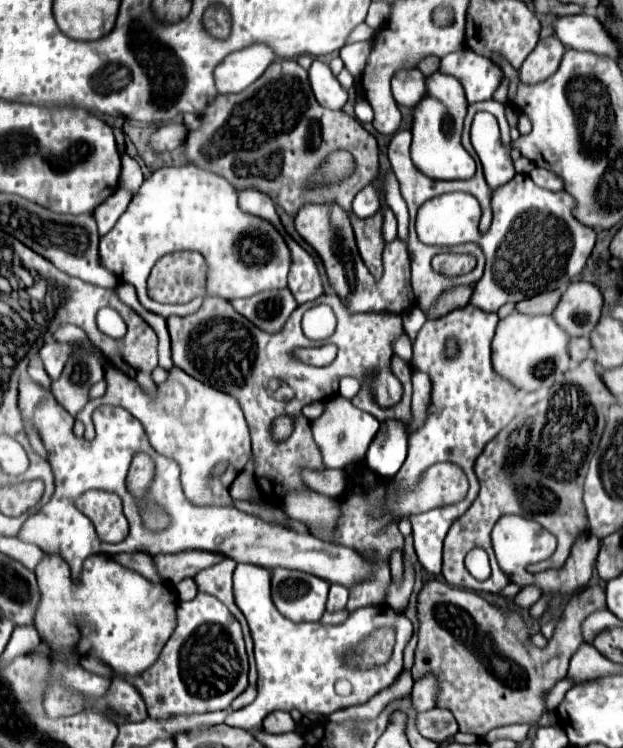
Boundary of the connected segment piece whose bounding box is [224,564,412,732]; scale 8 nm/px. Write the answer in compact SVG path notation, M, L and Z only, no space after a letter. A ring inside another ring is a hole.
M238 564L234 570L234 602L246 616L254 640L254 656L258 666L258 696L252 704L240 710L232 710L224 720L228 726L240 726L258 732L262 728L262 720L270 712L290 712L292 708L298 708L302 714L314 712L318 716L328 716L340 708L370 700L376 692L388 688L400 676L402 652L412 636L412 622L404 614L398 614L392 608L380 604L354 610L340 626L322 626L318 622L296 624L276 610L270 596L270 576L270 570L254 564ZM380 626L392 626L396 630L396 646L392 658L384 666L366 672L348 668L344 664L344 652L356 646L362 638L366 638L372 630ZM338 680L348 680L352 684L352 692L348 696L340 696L334 690L334 684Z

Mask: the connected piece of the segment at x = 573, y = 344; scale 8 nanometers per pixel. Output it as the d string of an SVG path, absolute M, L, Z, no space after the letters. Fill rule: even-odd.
M570 338L568 352L572 362L582 362L590 354L590 340L588 338Z

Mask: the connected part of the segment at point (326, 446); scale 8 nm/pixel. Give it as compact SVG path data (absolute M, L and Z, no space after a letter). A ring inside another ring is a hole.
M342 396L328 398L324 402L324 412L310 424L312 424L314 440L316 440L318 448L322 450L326 468L346 468L348 464L360 462L366 456L368 444L372 442L372 438L376 436L376 432L380 428L380 422L374 416L358 410L350 400L346 400ZM340 436L344 436L344 438L340 438Z

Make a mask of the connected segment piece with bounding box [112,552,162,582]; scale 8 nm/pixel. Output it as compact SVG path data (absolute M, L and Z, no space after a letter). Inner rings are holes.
M134 552L134 554L116 554L112 556L114 560L120 560L120 564L124 564L126 568L132 568L134 572L140 572L144 578L152 580L152 582L162 582L154 564L152 564L152 556L144 554L144 552Z

